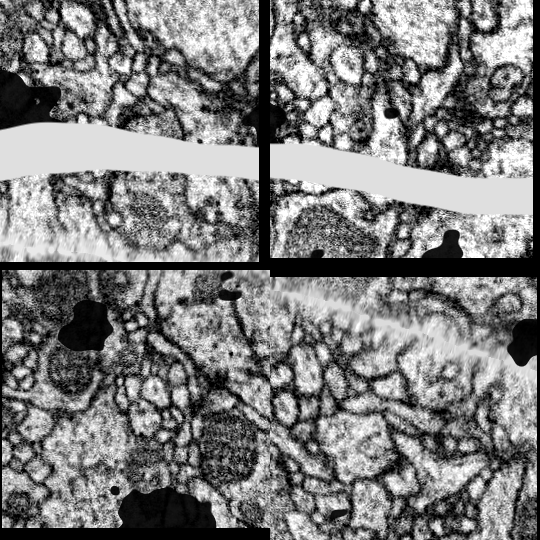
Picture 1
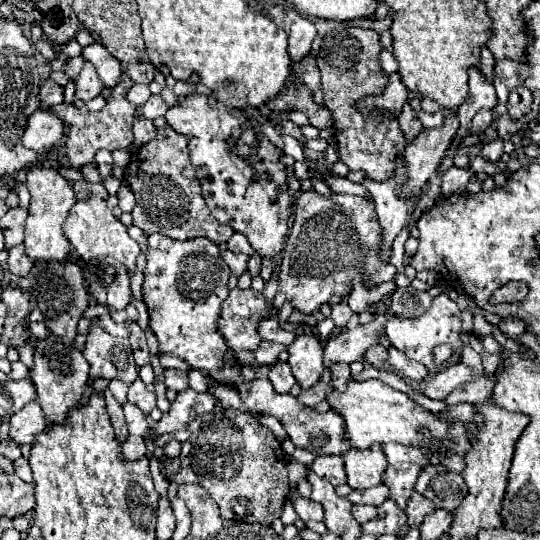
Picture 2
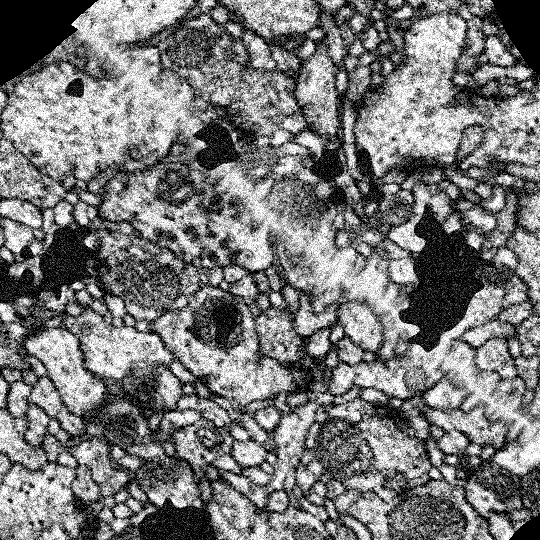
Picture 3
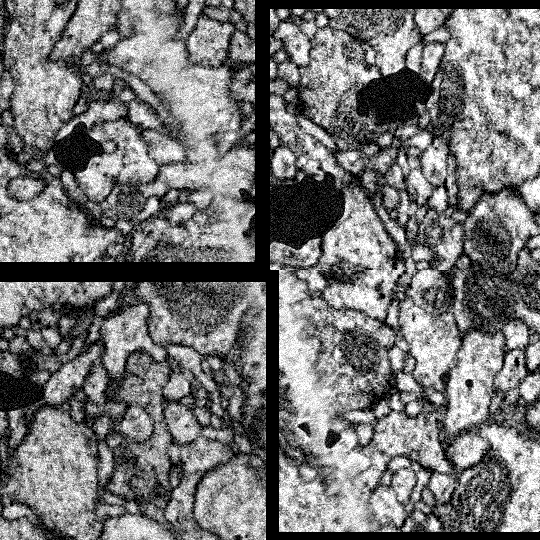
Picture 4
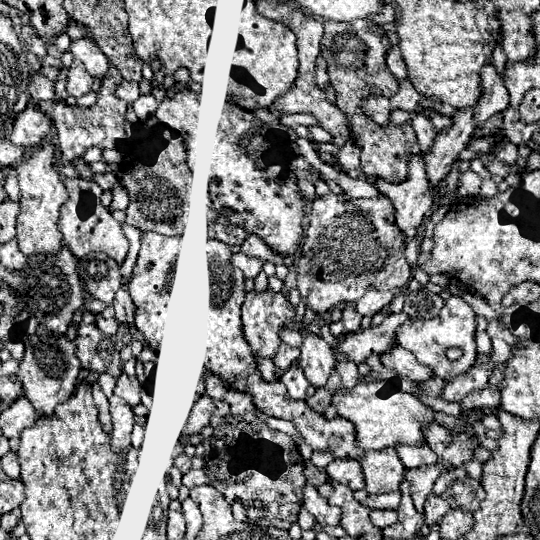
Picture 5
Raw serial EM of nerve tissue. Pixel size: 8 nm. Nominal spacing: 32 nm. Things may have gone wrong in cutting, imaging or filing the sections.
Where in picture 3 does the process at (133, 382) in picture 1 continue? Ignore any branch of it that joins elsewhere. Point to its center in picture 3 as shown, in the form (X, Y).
(228, 462)

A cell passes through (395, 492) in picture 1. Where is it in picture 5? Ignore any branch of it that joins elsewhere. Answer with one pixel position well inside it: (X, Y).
(412, 456)

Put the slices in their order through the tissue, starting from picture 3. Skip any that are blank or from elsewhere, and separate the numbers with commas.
3, 2, 5, 4, 1

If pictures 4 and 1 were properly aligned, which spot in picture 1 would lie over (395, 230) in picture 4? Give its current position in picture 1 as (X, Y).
(166, 347)

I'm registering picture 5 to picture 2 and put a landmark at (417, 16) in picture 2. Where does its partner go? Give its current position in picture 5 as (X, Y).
(428, 19)

